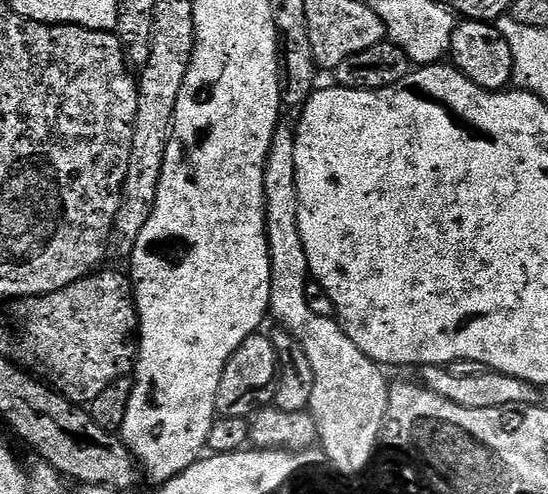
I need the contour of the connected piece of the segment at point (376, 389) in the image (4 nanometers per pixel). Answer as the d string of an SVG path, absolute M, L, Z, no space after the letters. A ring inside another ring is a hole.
M281 124L275 129L267 163L263 169L265 184L265 232L269 244L269 288L270 317L279 321L282 329L288 330L301 344L309 364L313 368L313 396L309 413L315 421L315 436L318 445L327 445L327 450L342 470L358 470L367 460L375 431L381 425L380 418L387 408L389 381L379 363L373 361L343 331L335 318L317 316L312 312L307 299L309 271L305 244L301 244L301 228L297 228L297 184L293 148L295 130Z

